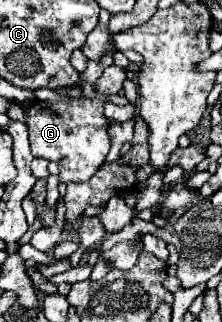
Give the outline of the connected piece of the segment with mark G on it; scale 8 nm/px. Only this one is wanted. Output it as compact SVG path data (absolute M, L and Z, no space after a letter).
M110 65L104 69L102 77L96 81L96 89L100 97L80 97L60 103L48 103L48 101L36 101L26 109L26 125L28 125L28 137L34 157L44 157L48 161L60 163L60 181L62 183L82 183L88 181L104 163L110 139L106 131L106 117L104 117L104 101L108 101L108 95L118 93L122 89L122 81L126 79L126 69L118 65Z

